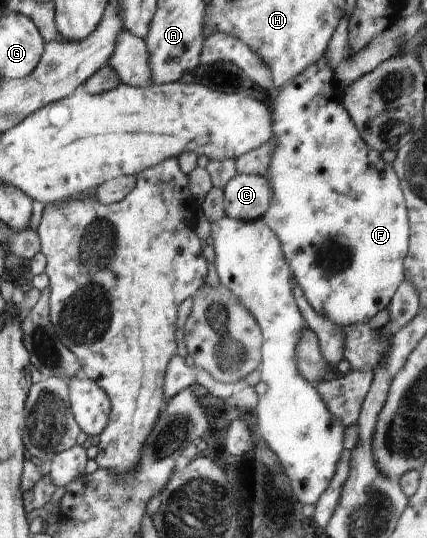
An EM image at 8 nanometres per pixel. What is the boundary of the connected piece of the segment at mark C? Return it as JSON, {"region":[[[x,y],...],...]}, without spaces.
{"region":[[[236,174],[224,190],[225,215],[230,219],[254,221],[270,209],[270,195],[274,189],[265,177]]]}

